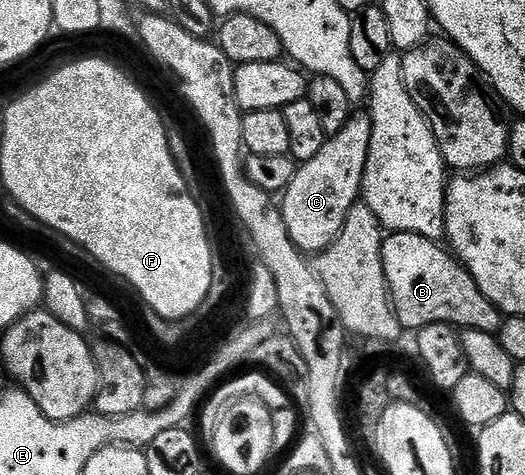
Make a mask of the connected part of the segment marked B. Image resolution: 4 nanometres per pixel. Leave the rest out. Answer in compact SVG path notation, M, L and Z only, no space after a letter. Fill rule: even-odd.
M394 232L384 237L382 246L382 266L388 283L388 294L392 310L400 320L401 329L419 330L431 324L451 324L460 330L473 328L479 332L499 333L502 313L478 290L474 278L459 263L447 247L435 240L427 240L413 232Z

